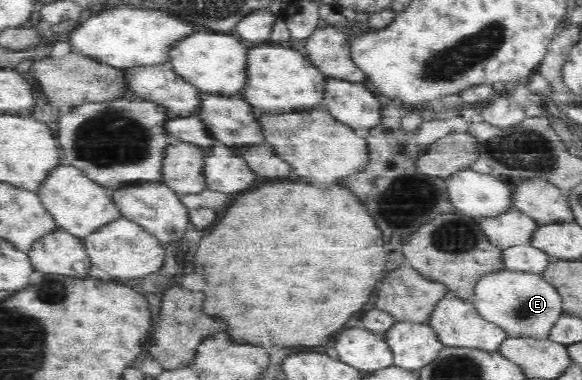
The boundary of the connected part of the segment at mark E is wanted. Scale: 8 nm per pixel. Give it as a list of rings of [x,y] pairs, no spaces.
[[[503,270],[481,277],[476,293],[470,296],[484,319],[503,327],[509,337],[526,336],[546,339],[558,318],[565,313],[558,289],[542,275],[524,271]]]

